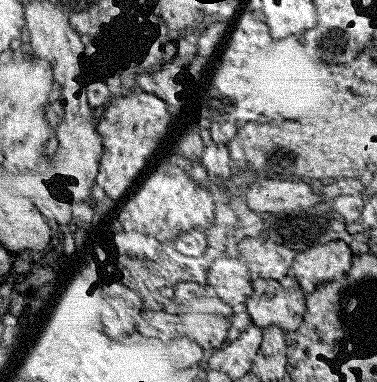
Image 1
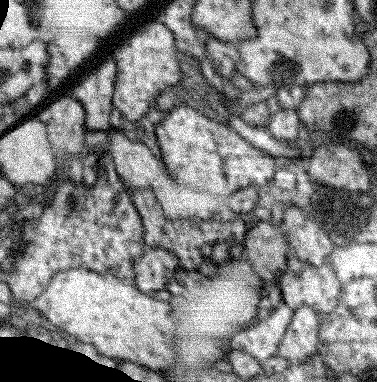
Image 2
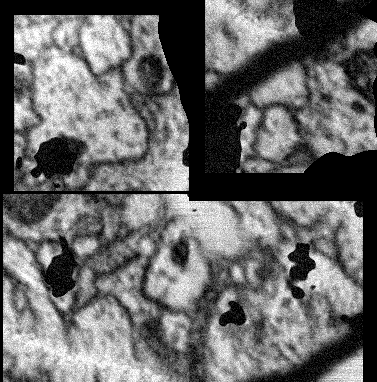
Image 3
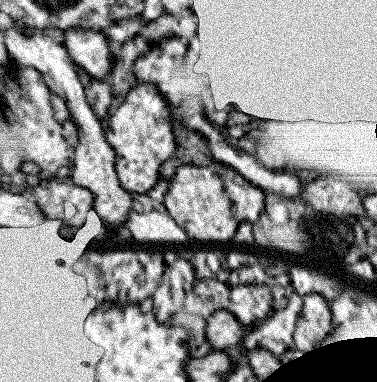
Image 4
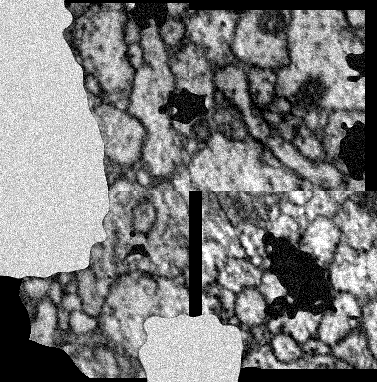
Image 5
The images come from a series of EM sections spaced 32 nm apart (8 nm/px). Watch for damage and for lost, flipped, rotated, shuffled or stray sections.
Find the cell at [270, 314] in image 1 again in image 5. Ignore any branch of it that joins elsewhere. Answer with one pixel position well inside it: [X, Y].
[361, 273]

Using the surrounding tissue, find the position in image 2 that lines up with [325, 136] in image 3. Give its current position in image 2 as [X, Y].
[338, 341]

